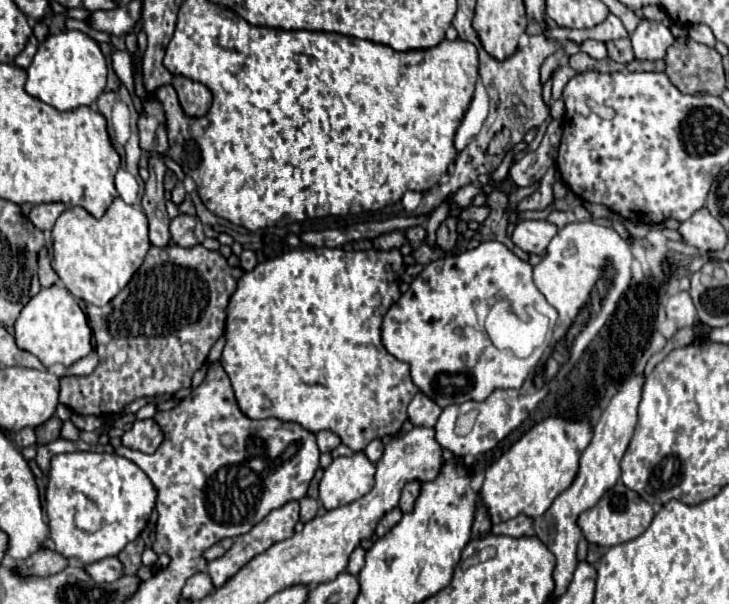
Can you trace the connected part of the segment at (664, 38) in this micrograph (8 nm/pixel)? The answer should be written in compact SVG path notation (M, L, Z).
M643 20L631 34L631 44L635 58L639 60L659 60L665 50L673 44L673 34L667 26L655 20Z

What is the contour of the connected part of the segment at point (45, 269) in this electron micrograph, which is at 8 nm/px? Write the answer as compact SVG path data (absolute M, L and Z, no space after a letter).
M46 247L41 248L41 252L39 252L38 255L37 275L39 280L41 280L41 286L43 286L43 288L53 286L53 284L59 279L59 276L55 274L55 270L51 268L51 261Z

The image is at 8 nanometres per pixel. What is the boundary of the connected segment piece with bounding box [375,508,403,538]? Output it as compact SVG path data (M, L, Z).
M393 508L391 512L387 512L385 516L383 516L383 520L379 522L379 526L377 526L377 530L375 530L375 534L379 536L379 538L383 538L395 524L399 524L399 520L401 520L401 516L403 516L403 512L399 510L399 508Z

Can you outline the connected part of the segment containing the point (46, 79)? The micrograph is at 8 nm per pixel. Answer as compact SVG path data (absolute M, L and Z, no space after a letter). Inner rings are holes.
M65 30L55 36L47 36L37 54L27 68L27 84L25 92L41 102L69 112L81 106L91 106L103 94L107 86L107 60L99 48L99 44L79 30Z

